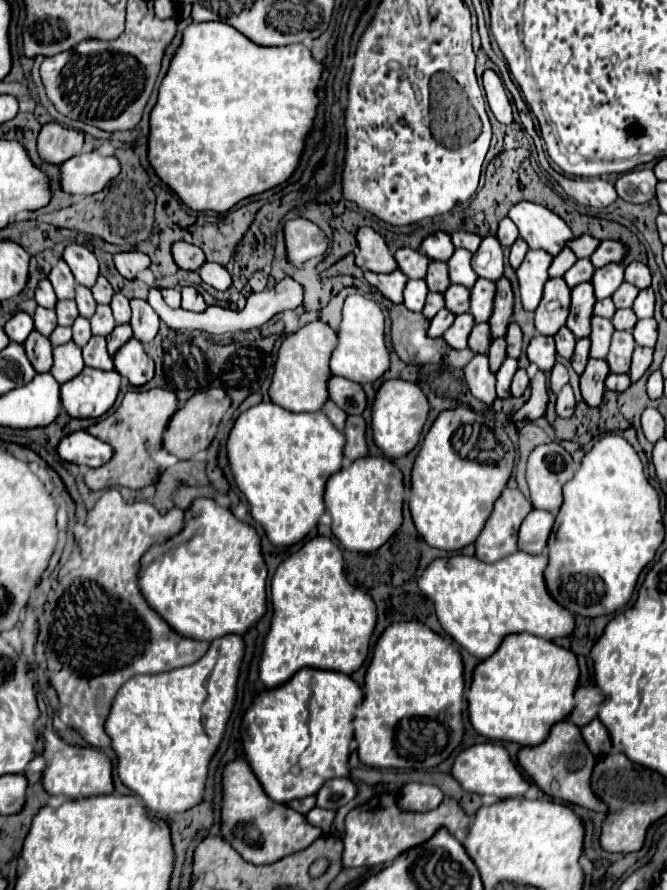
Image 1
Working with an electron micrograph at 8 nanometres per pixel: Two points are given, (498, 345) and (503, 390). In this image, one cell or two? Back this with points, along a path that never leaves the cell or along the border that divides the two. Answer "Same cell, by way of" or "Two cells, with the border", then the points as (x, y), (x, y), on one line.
Two cells, with the border (496, 374), (499, 372), (499, 369), (501, 368), (503, 361), (506, 361), (506, 358), (508, 356)

